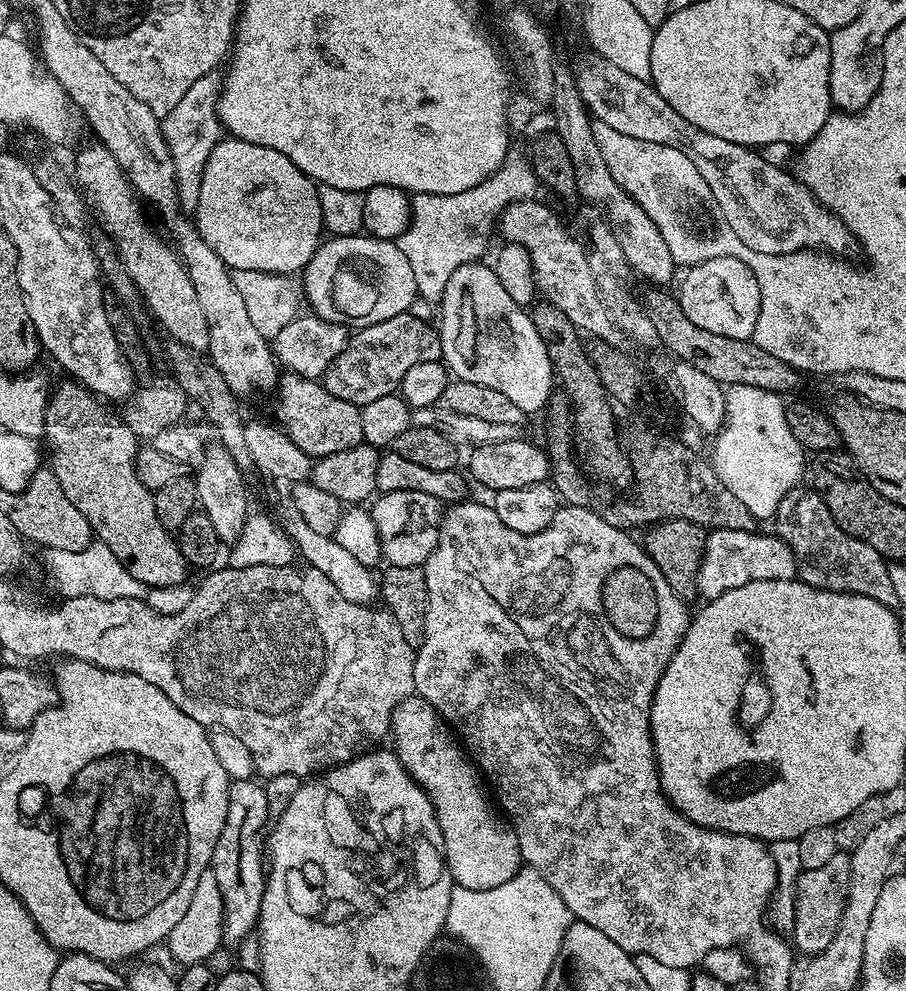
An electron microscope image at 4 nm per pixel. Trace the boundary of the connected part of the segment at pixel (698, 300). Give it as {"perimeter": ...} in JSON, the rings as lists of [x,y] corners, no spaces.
{"perimeter":[[[734,257],[707,259],[687,269],[676,297],[690,322],[723,337],[749,340],[761,313],[761,290],[754,272]]]}

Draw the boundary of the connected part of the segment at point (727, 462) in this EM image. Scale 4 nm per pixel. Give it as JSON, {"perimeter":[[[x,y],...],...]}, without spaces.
{"perimeter":[[[733,384],[727,389],[724,410],[723,425],[714,436],[716,449],[710,455],[711,463],[727,490],[756,516],[757,521],[771,521],[782,498],[801,483],[800,475],[806,472],[806,450],[790,430],[785,397],[758,386]]]}

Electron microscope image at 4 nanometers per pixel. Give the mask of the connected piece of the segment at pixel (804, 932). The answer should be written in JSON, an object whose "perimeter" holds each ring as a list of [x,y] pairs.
{"perimeter":[[[837,858],[826,862],[826,866],[804,870],[797,878],[796,913],[790,929],[790,938],[797,953],[805,952],[804,956],[808,958],[814,956],[822,952],[834,938],[836,928],[839,926],[840,915],[844,910],[850,872],[850,860]]]}

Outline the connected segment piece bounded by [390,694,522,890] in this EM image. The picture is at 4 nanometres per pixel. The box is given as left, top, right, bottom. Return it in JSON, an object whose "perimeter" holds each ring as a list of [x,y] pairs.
{"perimeter":[[[407,696],[402,702],[398,702],[398,706],[392,711],[390,740],[396,743],[394,751],[404,769],[436,807],[436,821],[442,830],[443,856],[453,881],[459,887],[470,890],[490,890],[494,886],[502,886],[502,882],[510,882],[510,878],[514,878],[514,874],[518,874],[522,867],[516,832],[494,803],[481,773],[440,711],[430,706],[430,702],[426,702],[421,696]]]}

